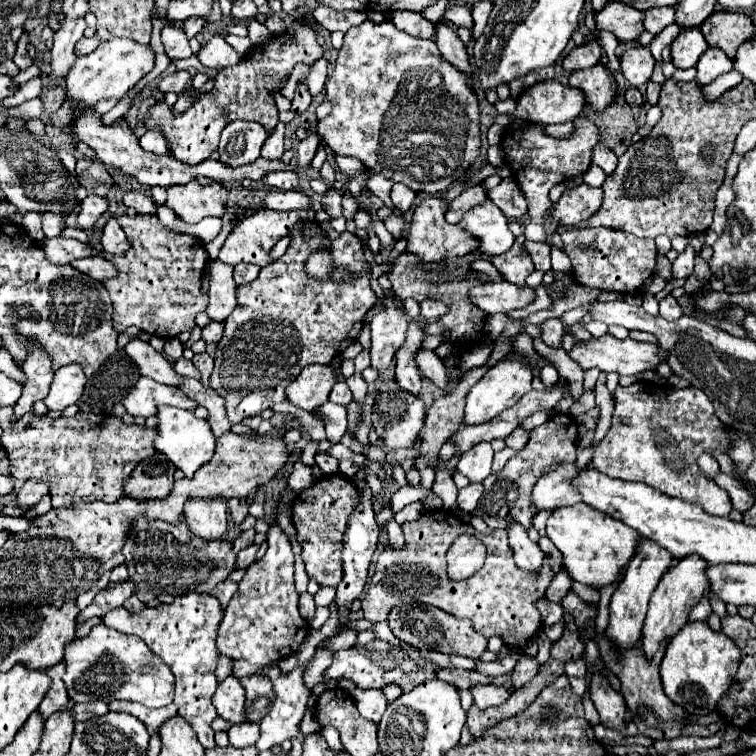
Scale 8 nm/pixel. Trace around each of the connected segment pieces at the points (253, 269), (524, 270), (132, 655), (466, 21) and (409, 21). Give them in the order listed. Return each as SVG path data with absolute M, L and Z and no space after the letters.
M239 264L233 270L233 280L235 280L237 286L243 286L243 284L249 284L257 274L259 274L257 266L253 266L253 264Z
M519 236L515 238L515 244L507 252L491 258L491 264L497 268L503 280L509 280L517 286L525 286L525 276L529 276L535 270L531 256L527 254L523 244L525 244L525 238Z
M99 624L83 638L75 638L65 646L65 676L69 698L73 702L113 702L133 700L147 708L163 708L173 700L173 674L169 666L155 656L141 638L125 636L117 630Z
M449 6L441 18L441 22L447 22L447 24L453 24L453 26L465 26L465 28L473 28L473 18L471 18L471 12L463 6Z
M397 10L391 14L391 22L417 38L435 38L435 24L425 20L419 12L407 12L407 10Z

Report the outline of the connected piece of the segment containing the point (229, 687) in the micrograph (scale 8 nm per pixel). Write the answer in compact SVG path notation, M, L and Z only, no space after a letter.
M233 676L225 678L225 682L219 684L213 696L213 706L217 708L217 714L229 724L249 722L249 718L245 716L245 692L241 688L241 682Z

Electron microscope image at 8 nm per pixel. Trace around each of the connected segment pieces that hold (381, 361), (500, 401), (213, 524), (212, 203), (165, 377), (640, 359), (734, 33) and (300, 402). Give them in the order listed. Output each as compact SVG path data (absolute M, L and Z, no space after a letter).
M387 306L371 322L371 366L385 372L401 344L405 342L407 316L399 306Z
M507 358L497 362L493 368L487 370L487 374L471 388L467 394L467 406L465 406L465 424L483 424L493 420L503 410L511 408L523 394L531 390L533 380L533 366L527 360L521 358Z
M187 500L187 524L193 534L215 540L227 530L227 502L225 500Z
M191 180L183 186L181 184L169 186L167 194L169 194L167 206L181 220L197 224L205 216L223 216L229 192L217 182L201 186L197 180Z
M135 338L127 344L125 352L133 358L141 376L149 376L155 382L161 382L167 386L177 386L177 388L181 386L181 376L173 370L169 360L163 354L159 354L157 350L153 350L147 342Z
M605 334L599 340L591 338L589 342L575 344L575 348L569 352L569 356L575 362L579 362L579 366L583 370L601 368L603 372L615 372L619 376L639 376L647 370L657 370L657 366L669 358L669 352L665 352L665 348L661 348L657 344L651 344L651 342L637 342L637 340L631 340L631 338L617 340L609 334Z
M713 12L701 24L701 32L711 48L723 50L733 60L737 48L753 38L753 22L741 12Z
M311 364L305 366L301 376L293 380L287 388L287 400L307 412L315 412L321 404L327 402L333 384L337 382L337 372L331 366Z

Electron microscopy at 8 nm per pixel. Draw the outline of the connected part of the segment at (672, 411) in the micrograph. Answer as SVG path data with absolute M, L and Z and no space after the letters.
M635 382L613 392L615 412L607 436L597 444L591 466L617 480L643 482L667 496L705 508L715 516L731 512L731 500L711 478L699 470L697 458L707 450L731 450L731 434L717 420L711 400L699 388L661 388L651 382Z

